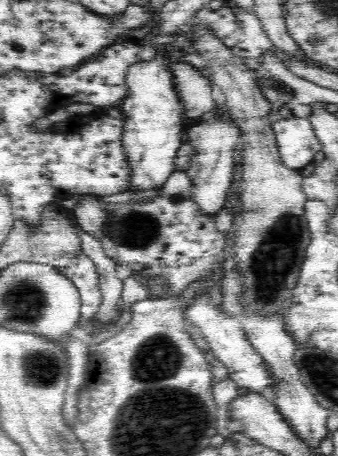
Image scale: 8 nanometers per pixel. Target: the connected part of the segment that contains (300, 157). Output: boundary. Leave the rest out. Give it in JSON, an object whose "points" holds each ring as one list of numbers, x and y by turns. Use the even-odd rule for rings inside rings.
{"points":[[294,115,291,119,276,117,271,130,275,133,280,158,289,169,298,171,314,163,313,157,322,144,309,119,299,119]]}

